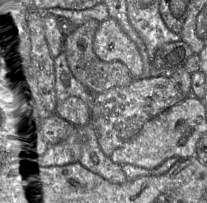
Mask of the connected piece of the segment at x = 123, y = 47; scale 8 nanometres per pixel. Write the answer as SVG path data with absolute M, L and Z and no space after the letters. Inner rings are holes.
M113 18L100 22L95 28L89 41L89 55L100 62L122 63L133 79L142 76L139 50Z

